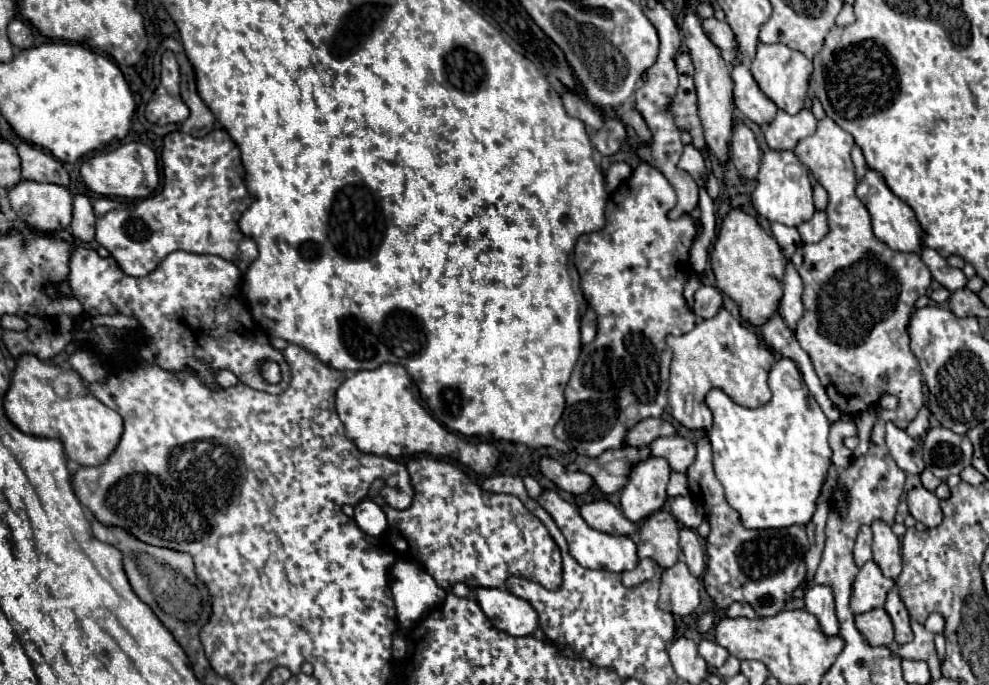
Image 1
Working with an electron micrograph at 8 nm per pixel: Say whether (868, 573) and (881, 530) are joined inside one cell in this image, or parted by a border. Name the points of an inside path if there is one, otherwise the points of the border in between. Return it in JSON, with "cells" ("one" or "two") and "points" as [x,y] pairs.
{"cells":"two","points":[[872,559],[877,563],[877,566],[881,568],[881,572],[883,572],[885,576],[888,576],[889,578],[892,578],[894,581],[896,581]]}

